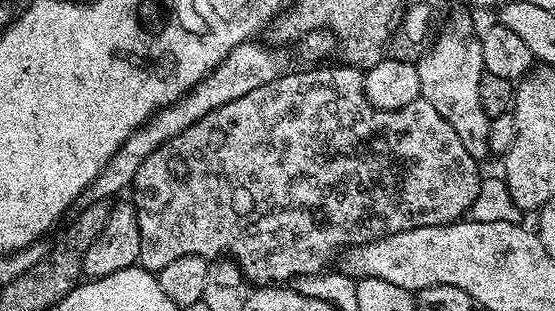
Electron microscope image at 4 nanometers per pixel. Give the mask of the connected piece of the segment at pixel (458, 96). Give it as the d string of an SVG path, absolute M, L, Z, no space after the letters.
M458 19L445 34L443 31L437 37L431 48L416 63L416 71L420 81L421 98L434 104L438 116L442 116L442 120L446 120L446 124L450 124L450 128L458 132L458 140L462 140L470 156L484 160L488 154L488 137L493 130L478 96L478 80L482 80L486 71L480 38L468 31L466 19Z

